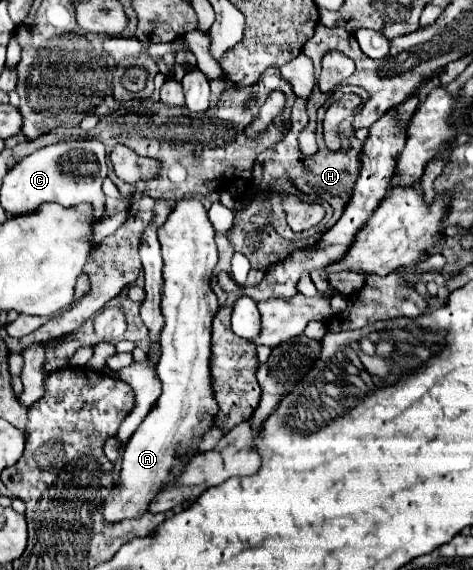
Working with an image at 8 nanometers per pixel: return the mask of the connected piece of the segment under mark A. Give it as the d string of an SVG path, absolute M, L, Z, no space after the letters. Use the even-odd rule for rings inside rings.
M179 199L173 201L171 213L167 221L159 227L159 243L163 249L163 299L161 309L165 317L165 327L161 331L161 357L159 357L159 381L161 381L161 395L155 401L155 407L147 413L147 417L141 421L137 431L131 435L127 449L123 453L123 467L119 475L119 483L113 487L109 497L103 505L103 515L107 521L123 521L123 519L135 519L139 513L148 509L149 504L156 496L156 492L162 485L169 483L180 475L185 463L183 457L189 453L189 449L195 447L199 437L211 427L211 417L217 415L219 405L213 395L211 385L211 321L213 315L219 309L217 295L211 289L211 273L217 265L217 243L215 243L215 229L207 217L207 209L199 199Z

